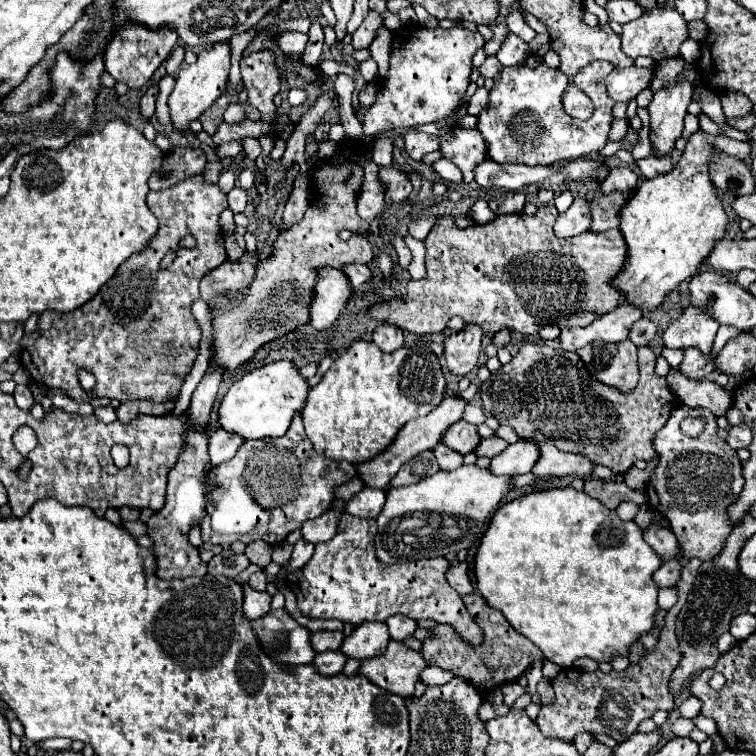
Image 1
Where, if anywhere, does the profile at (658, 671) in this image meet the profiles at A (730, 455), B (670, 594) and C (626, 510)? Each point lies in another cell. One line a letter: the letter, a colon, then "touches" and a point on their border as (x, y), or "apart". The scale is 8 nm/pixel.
A: touches (696, 558)
B: touches (676, 601)
C: apart

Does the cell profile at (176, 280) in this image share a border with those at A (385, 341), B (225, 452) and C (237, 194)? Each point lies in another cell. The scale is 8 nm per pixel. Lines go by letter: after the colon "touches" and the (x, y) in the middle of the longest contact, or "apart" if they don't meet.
A: apart
B: apart
C: touches (226, 200)

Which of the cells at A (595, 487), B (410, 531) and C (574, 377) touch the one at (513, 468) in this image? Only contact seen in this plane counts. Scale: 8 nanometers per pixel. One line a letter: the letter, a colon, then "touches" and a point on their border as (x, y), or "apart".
A: apart
B: touches (499, 474)
C: touches (529, 439)

